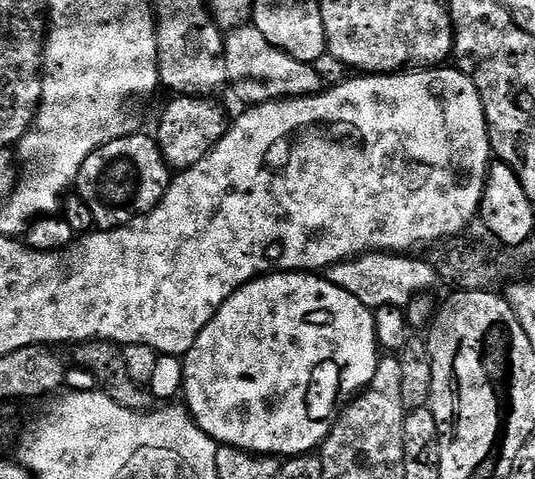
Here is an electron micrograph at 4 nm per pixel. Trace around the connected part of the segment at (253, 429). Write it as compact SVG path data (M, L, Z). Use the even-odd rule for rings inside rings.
M271 272L247 282L207 322L207 326L195 338L195 346L183 357L184 363L184 407L188 408L190 416L212 440L227 448L238 448L244 452L252 452L255 456L272 456L274 458L290 458L312 453L320 449L323 441L329 437L333 429L333 419L338 415L346 398L352 398L371 382L377 369L379 345L376 338L376 322L374 313L355 294L347 294L339 286L325 279L324 275L312 272Z

